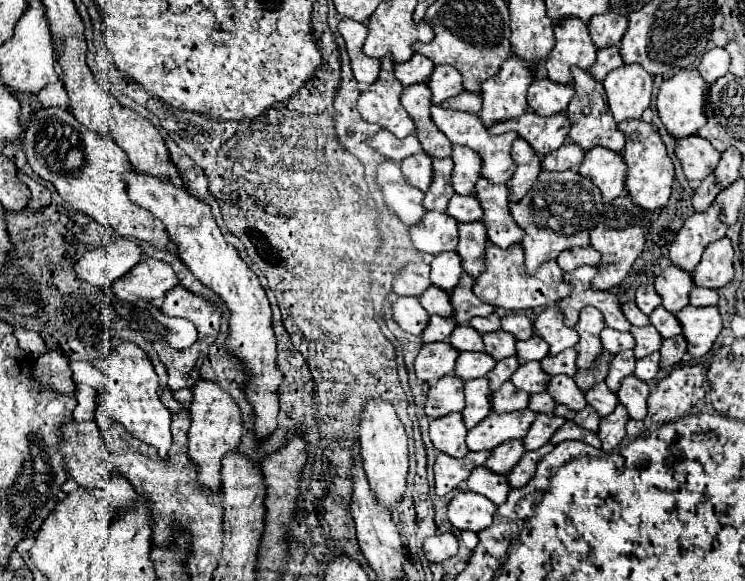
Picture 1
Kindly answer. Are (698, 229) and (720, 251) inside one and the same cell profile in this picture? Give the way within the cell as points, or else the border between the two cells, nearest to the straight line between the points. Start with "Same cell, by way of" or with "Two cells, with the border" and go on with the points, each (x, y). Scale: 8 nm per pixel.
Two cells, with the border (690, 273), (693, 273), (693, 270), (699, 265), (707, 246), (711, 245), (711, 242), (716, 242), (726, 237)

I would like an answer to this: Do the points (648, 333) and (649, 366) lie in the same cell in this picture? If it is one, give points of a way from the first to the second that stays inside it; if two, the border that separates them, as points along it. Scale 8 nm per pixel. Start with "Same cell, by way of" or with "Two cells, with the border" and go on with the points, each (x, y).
Two cells, with the border (636, 360), (640, 360), (641, 358), (644, 358), (645, 356), (652, 354), (653, 352), (659, 351)

